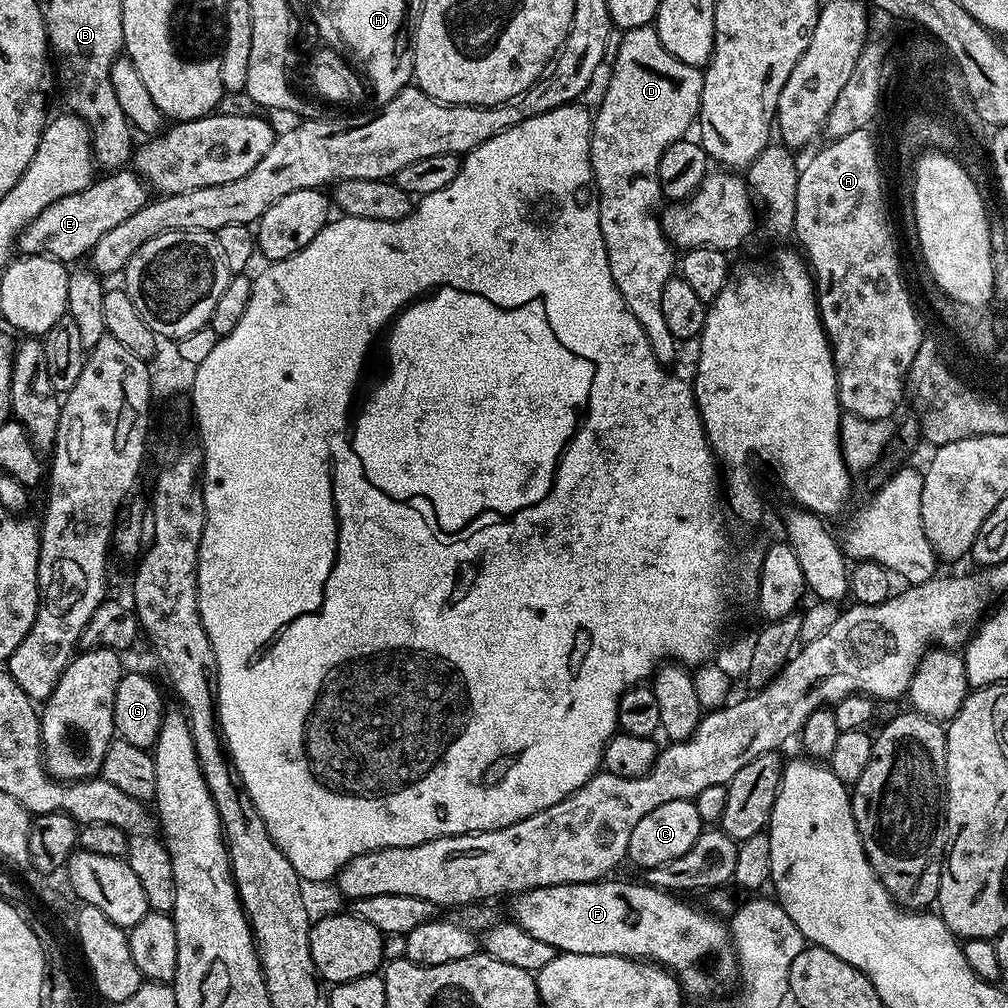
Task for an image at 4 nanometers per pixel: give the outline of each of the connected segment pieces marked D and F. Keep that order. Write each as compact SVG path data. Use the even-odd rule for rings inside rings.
M655 27L630 28L614 48L616 61L612 64L612 77L608 80L608 93L600 100L600 109L594 112L592 121L592 141L590 158L592 159L592 176L596 179L596 190L600 197L600 225L606 242L606 254L610 262L610 274L626 302L626 306L638 318L654 354L660 363L668 366L676 356L678 341L670 334L666 318L662 318L662 290L666 282L673 279L678 268L678 256L674 245L664 231L659 215L652 211L656 203L662 200L660 188L660 163L662 154L674 142L689 135L688 127L697 123L700 114L700 99L704 85L703 71L670 54L662 46Z
M614 878L591 884L546 886L521 892L511 897L511 919L522 930L526 930L526 934L538 938L538 942L554 946L557 953L625 956L631 960L663 966L678 981L685 997L693 996L696 1000L708 1000L711 996L726 995L731 988L733 991L738 980L736 949L732 947L729 925L725 921L723 924L720 921L723 919L719 915L703 907L695 908L684 901L687 899L663 887L651 888L648 884L627 884L624 880L612 879Z

